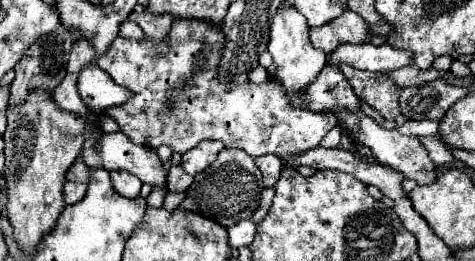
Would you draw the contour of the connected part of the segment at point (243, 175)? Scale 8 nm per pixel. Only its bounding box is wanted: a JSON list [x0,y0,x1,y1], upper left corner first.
[180,149,264,227]

